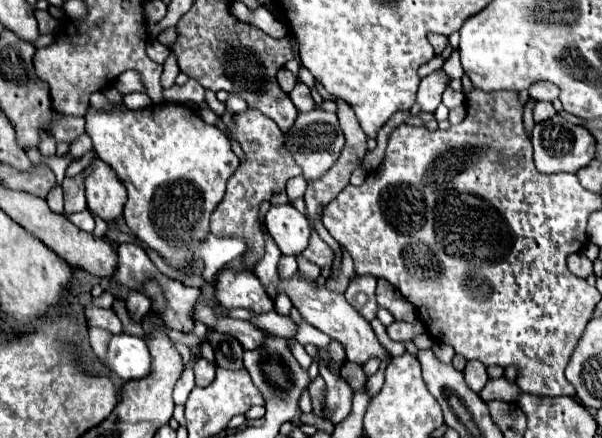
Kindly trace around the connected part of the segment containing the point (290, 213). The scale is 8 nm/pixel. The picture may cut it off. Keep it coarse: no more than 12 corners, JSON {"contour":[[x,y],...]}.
{"contour":[[290,203],[272,205],[266,229],[282,255],[298,255],[308,219]]}

